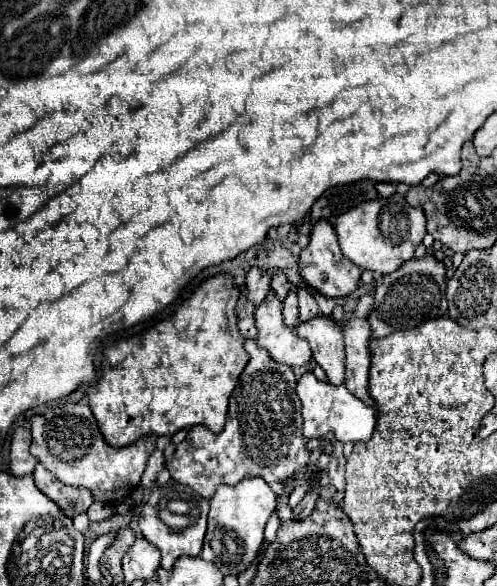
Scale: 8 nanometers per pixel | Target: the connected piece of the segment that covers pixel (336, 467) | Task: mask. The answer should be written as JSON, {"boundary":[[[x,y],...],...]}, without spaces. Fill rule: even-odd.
{"boundary":[[[335,443],[333,445],[333,453],[329,455],[329,483],[335,487],[335,495],[333,495],[333,503],[339,507],[343,503],[343,489],[345,489],[345,457],[343,457],[343,445]]]}

